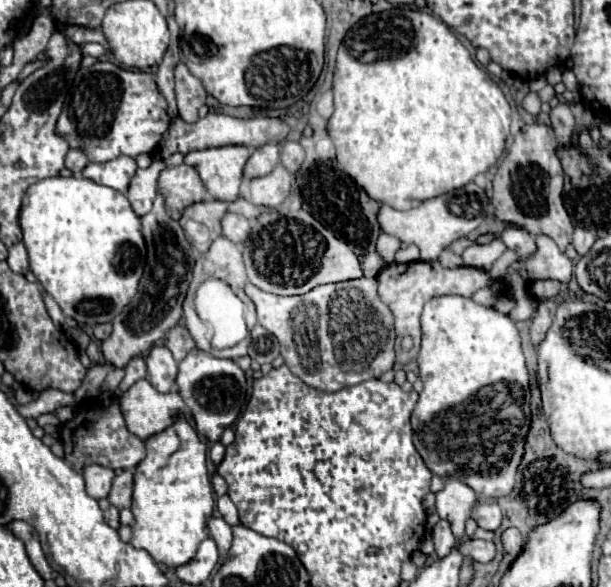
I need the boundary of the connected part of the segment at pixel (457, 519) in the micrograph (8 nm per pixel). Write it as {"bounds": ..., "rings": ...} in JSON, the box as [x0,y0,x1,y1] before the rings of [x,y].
{"bounds":[437,476,475,540],"rings":[[[445,476],[445,486],[437,492],[437,514],[451,522],[451,530],[457,540],[465,536],[465,520],[469,518],[475,500],[471,486],[455,476]]]}

